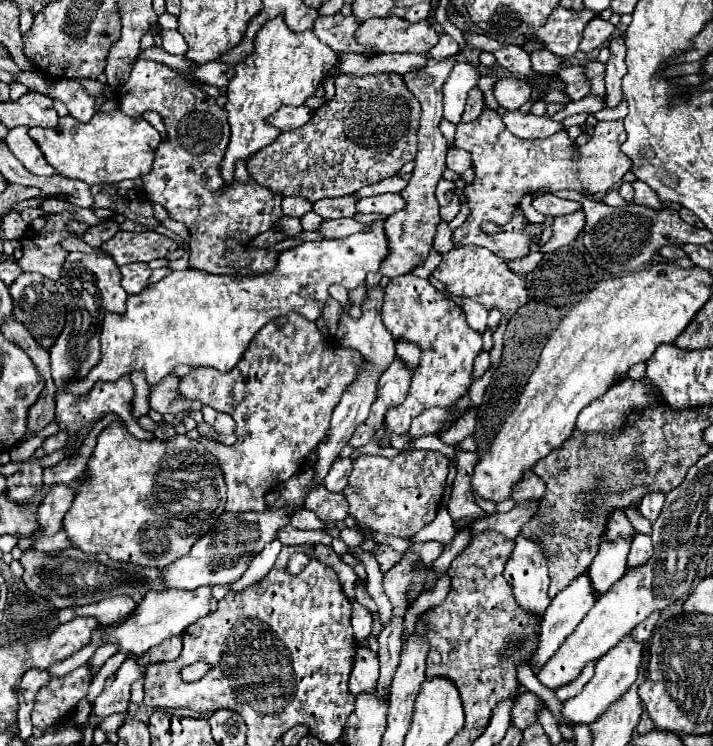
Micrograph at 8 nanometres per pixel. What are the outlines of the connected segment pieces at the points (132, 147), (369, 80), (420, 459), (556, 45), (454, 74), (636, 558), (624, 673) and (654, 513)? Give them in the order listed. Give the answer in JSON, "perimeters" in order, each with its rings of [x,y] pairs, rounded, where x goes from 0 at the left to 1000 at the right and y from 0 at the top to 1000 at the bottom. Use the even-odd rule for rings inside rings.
{"perimeters":[[[[158,147],[153,153],[133,150],[125,164],[111,164],[102,155],[91,155],[83,158],[80,172],[43,172],[41,182],[52,190],[63,214],[83,236],[116,241],[125,249],[144,244],[161,247],[206,233],[215,223],[220,193],[226,190],[223,177],[206,161],[184,158],[170,147]]],[[[532,99],[532,102],[484,102],[470,105],[470,129],[442,147],[442,155],[419,172],[394,177],[386,190],[374,198],[358,204],[346,214],[346,231],[355,241],[397,263],[425,263],[436,271],[450,265],[473,265],[484,260],[498,260],[509,249],[534,244],[554,236],[565,220],[576,217],[585,204],[585,172],[588,172],[588,137],[560,99]]],[[[607,603],[560,606],[554,614],[504,611],[495,617],[495,633],[487,654],[481,657],[481,665],[487,665],[489,673],[489,692],[495,692],[501,705],[509,710],[576,721],[610,697],[627,635],[627,611]]],[[[781,11],[767,32],[756,38],[750,46],[739,48],[739,54],[762,54],[764,64],[773,67],[781,75],[804,75],[809,70],[809,62],[815,56],[818,38],[823,35],[826,27],[840,21],[837,16],[829,16],[826,11],[818,11],[812,16],[795,13],[795,11]]],[[[644,83],[635,88],[635,94],[621,115],[621,126],[624,126],[621,158],[627,158],[633,166],[647,164],[655,123],[663,115],[669,115],[669,107],[672,107],[672,94],[666,88],[655,86],[655,83]]],[[[893,716],[885,727],[885,740],[879,748],[879,761],[893,761],[916,745],[916,729],[907,716]]],[[[879,850],[863,869],[857,869],[846,882],[840,882],[835,890],[835,906],[820,917],[815,930],[809,930],[806,936],[795,936],[790,941],[787,968],[804,973],[804,971],[832,971],[835,965],[840,965],[840,960],[851,954],[851,949],[860,941],[865,941],[879,928],[879,922],[885,922],[885,917],[893,912],[899,885],[902,885],[902,871],[905,863],[893,861],[885,850]]],[[[910,660],[910,662],[905,662],[902,670],[896,673],[896,686],[899,686],[907,697],[919,700],[921,692],[924,692],[924,686],[927,686],[927,681],[930,681],[930,670],[933,670],[933,662],[927,662],[927,660]]]]}

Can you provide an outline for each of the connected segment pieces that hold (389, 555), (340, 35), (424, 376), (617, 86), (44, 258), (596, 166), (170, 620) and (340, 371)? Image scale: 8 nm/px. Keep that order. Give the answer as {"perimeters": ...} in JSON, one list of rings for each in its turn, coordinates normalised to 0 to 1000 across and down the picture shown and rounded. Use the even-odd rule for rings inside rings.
{"perimeters":[[[[532,729],[532,737],[529,737],[526,748],[529,748],[529,753],[532,753],[534,767],[540,769],[540,767],[546,767],[546,764],[562,751],[562,743],[554,740],[554,737],[548,737],[548,735],[540,732],[540,729]]],[[[478,16],[467,19],[467,21],[445,21],[442,27],[442,46],[450,56],[456,56],[459,62],[464,62],[470,70],[498,70],[506,75],[526,75],[526,70],[515,70],[515,64],[509,64],[501,54],[498,54],[498,43],[506,27],[501,27],[498,21],[481,21]]],[[[579,367],[557,370],[540,383],[534,421],[540,438],[555,457],[579,458],[590,466],[590,483],[579,496],[576,520],[568,539],[543,550],[543,592],[548,582],[571,582],[576,563],[602,544],[635,544],[644,534],[649,534],[649,528],[658,525],[663,512],[663,485],[677,469],[677,456],[675,445],[663,442],[652,432],[649,418],[633,402],[613,391],[596,373],[585,373]]],[[[874,48],[857,54],[854,67],[857,67],[857,78],[849,86],[849,123],[851,123],[849,139],[854,145],[863,145],[874,134],[871,105],[879,97],[879,88],[877,88],[877,70],[879,70],[879,64],[877,64],[877,56],[874,56]]],[[[83,284],[83,287],[60,287],[58,292],[46,295],[35,311],[35,316],[27,322],[29,324],[29,332],[32,332],[32,343],[29,349],[24,351],[32,365],[52,365],[52,367],[60,367],[72,375],[83,375],[86,370],[86,362],[88,362],[88,354],[94,349],[94,335],[86,332],[86,324],[94,318],[100,316],[119,316],[119,311],[125,308],[122,300],[105,295],[97,284]]],[[[680,142],[666,164],[661,166],[647,164],[638,180],[638,196],[661,206],[666,241],[649,252],[661,287],[652,295],[652,300],[635,311],[635,327],[677,330],[691,335],[705,349],[739,343],[742,330],[748,327],[742,314],[759,311],[762,308],[759,300],[742,300],[739,311],[734,314],[711,308],[683,314],[683,298],[691,298],[705,306],[717,295],[717,287],[731,271],[731,265],[762,252],[770,252],[776,257],[787,252],[809,257],[823,255],[826,260],[857,255],[865,244],[871,244],[874,233],[885,225],[885,214],[871,204],[871,193],[877,185],[879,182],[874,161],[863,161],[840,164],[835,169],[835,180],[829,182],[829,188],[815,198],[809,198],[806,190],[798,188],[792,174],[762,188],[731,188],[708,172],[703,155],[694,147],[686,147],[686,142]]],[[[296,788],[206,794],[184,828],[178,828],[173,836],[153,845],[150,850],[144,850],[144,845],[136,842],[128,853],[128,861],[142,861],[142,863],[161,861],[170,866],[170,871],[181,871],[184,877],[198,879],[201,874],[209,874],[215,866],[226,863],[229,858],[234,858],[240,853],[254,853],[273,831],[279,831],[282,826],[290,826],[296,820],[296,815],[293,815],[296,802],[299,802]]],[[[391,426],[374,434],[355,453],[346,475],[341,475],[341,483],[324,499],[310,501],[299,493],[273,493],[251,509],[251,528],[257,528],[257,534],[279,536],[285,544],[316,552],[332,566],[332,592],[327,598],[299,595],[296,590],[285,587],[285,598],[307,614],[307,625],[316,633],[316,646],[321,654],[321,686],[369,686],[369,681],[374,681],[372,662],[383,651],[394,651],[397,646],[403,646],[417,633],[417,627],[422,627],[428,611],[439,606],[459,584],[464,552],[470,542],[475,542],[478,528],[498,509],[506,488],[509,480],[504,477],[504,472],[467,464],[467,458],[447,445],[442,432],[431,432],[428,426]]]]}

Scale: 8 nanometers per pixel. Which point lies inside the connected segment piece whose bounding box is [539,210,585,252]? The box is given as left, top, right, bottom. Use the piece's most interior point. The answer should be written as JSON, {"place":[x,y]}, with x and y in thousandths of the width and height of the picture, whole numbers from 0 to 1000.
{"place":[792,306]}

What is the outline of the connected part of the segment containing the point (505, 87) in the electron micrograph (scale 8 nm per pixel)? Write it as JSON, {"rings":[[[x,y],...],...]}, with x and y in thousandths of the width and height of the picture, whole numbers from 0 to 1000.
{"rings":[[[725,102],[700,105],[694,113],[694,131],[708,147],[725,147],[745,134],[745,113]]]}

